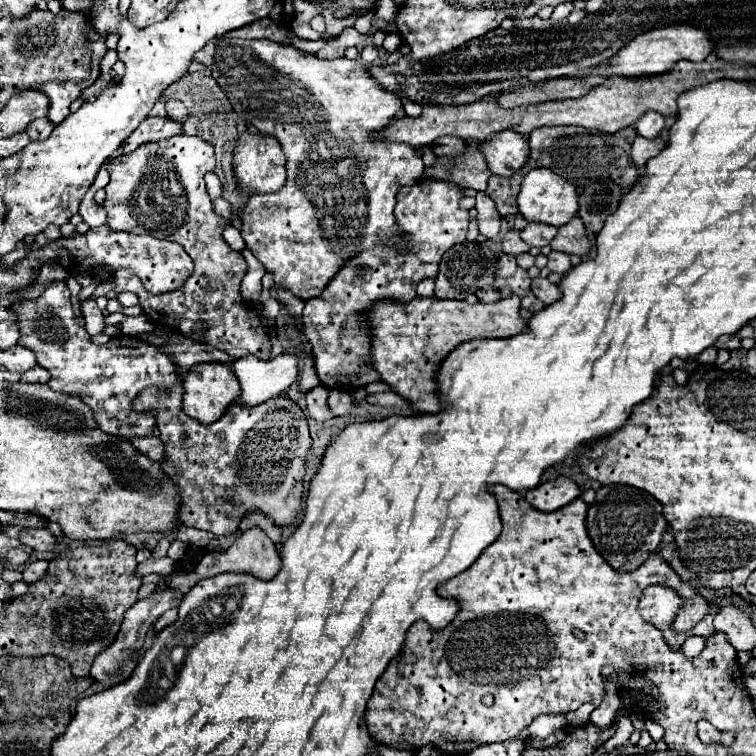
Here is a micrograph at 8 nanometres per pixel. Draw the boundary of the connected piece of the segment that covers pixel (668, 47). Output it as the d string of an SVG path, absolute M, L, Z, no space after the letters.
M669 25L663 29L653 29L631 43L627 43L615 57L611 57L609 75L623 75L623 77L645 77L645 75L657 75L671 71L673 63L679 59L689 61L703 61L713 51L713 39L703 29L691 27L691 25Z

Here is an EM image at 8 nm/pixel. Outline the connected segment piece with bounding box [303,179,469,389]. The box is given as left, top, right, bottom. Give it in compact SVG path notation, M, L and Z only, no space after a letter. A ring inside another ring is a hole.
M421 179L419 183L411 187L399 187L397 191L397 205L395 205L395 221L399 227L401 239L407 239L409 245L403 249L397 249L395 245L375 245L357 257L351 257L345 261L343 269L327 283L327 289L319 297L313 297L305 301L303 309L303 333L311 341L313 347L313 359L315 369L325 387L333 389L357 389L371 381L379 379L379 373L367 365L369 361L369 341L367 341L367 327L363 325L361 313L377 299L395 299L395 301L411 301L417 293L415 287L425 277L435 277L439 269L439 261L443 253L465 241L467 225L469 225L469 211L459 205L459 199L463 197L461 189L453 183L435 181L435 179Z

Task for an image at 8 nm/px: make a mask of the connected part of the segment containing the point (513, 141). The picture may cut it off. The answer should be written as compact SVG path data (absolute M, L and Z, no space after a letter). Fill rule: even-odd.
M499 131L491 139L479 143L479 149L487 161L487 167L495 175L509 177L513 171L525 165L529 157L527 139L515 131Z

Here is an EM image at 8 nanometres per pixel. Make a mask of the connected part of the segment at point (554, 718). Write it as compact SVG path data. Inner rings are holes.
M541 715L537 717L531 725L529 725L529 737L547 737L551 735L555 729L565 727L565 715Z

